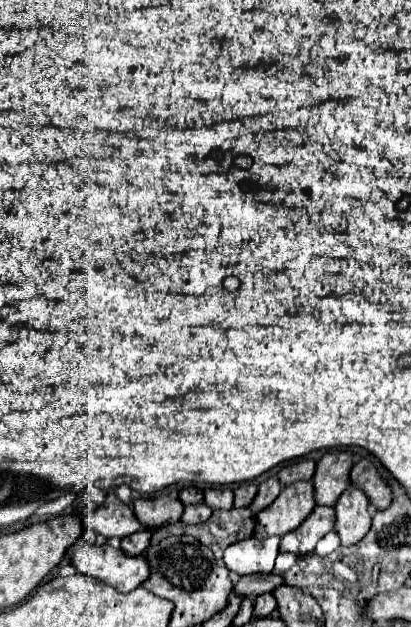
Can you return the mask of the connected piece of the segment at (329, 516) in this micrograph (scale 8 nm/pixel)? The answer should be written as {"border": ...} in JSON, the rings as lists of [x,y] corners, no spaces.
{"border":[[[318,505],[306,517],[306,521],[294,529],[294,533],[288,533],[280,541],[280,551],[290,551],[296,555],[306,555],[312,553],[316,543],[334,529],[334,507]]]}

